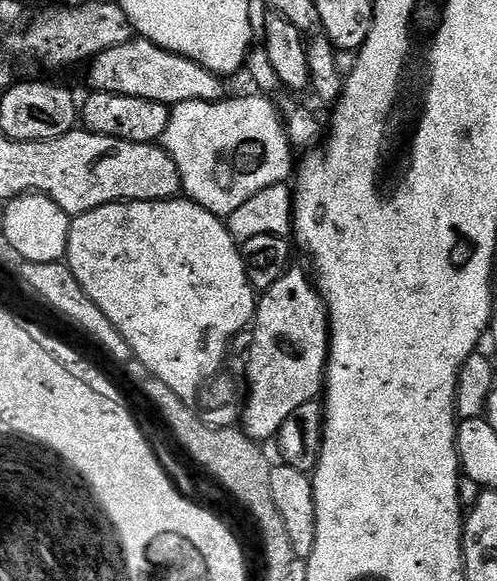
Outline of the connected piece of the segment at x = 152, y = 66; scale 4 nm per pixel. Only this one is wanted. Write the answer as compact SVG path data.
M137 35L128 43L120 43L120 47L108 47L89 62L88 69L93 92L132 95L132 99L148 99L171 107L189 101L220 101L228 93L227 82L218 74Z

